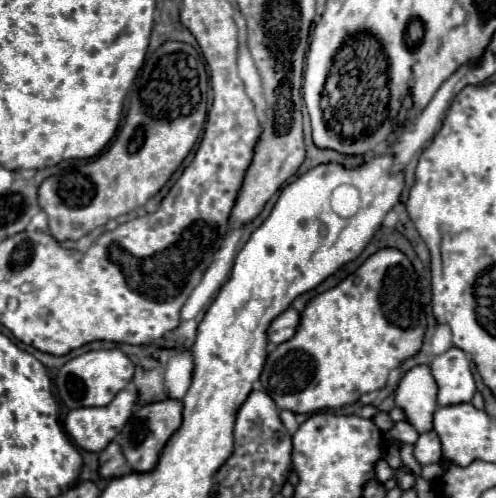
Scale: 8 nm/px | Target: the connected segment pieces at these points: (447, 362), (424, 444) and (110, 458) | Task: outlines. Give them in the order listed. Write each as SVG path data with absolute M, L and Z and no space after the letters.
M450 348L448 352L436 356L430 364L430 370L438 384L440 406L462 404L472 400L476 384L470 372L470 362L460 348Z
M434 430L426 432L426 434L420 434L418 442L414 444L414 458L420 464L438 464L438 462L442 462L442 442L440 442L440 438Z
M110 442L100 454L98 454L98 474L102 480L112 480L112 478L120 478L120 476L126 476L130 472L124 456L122 456L122 450L116 442Z

